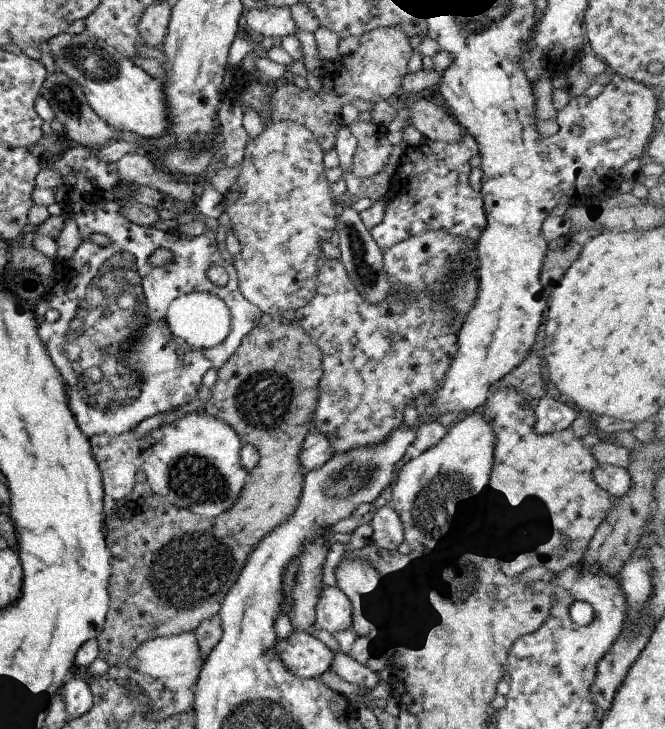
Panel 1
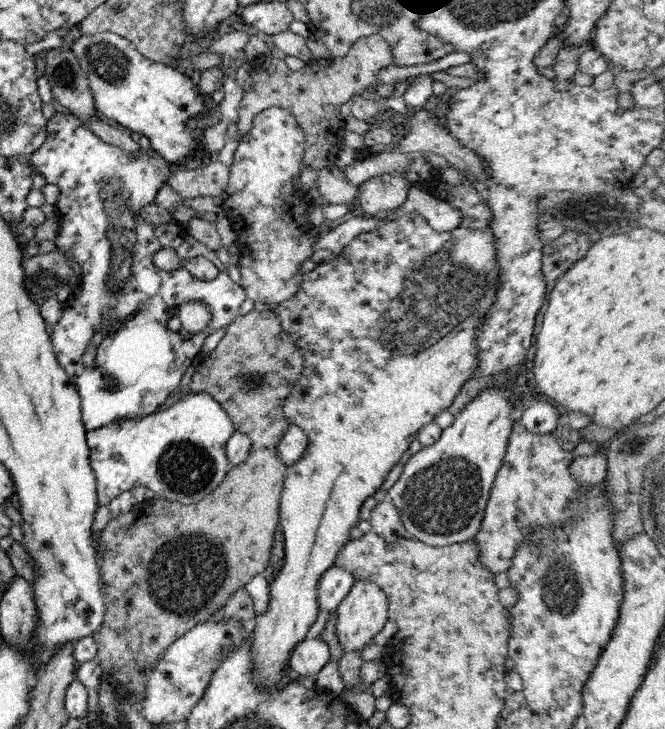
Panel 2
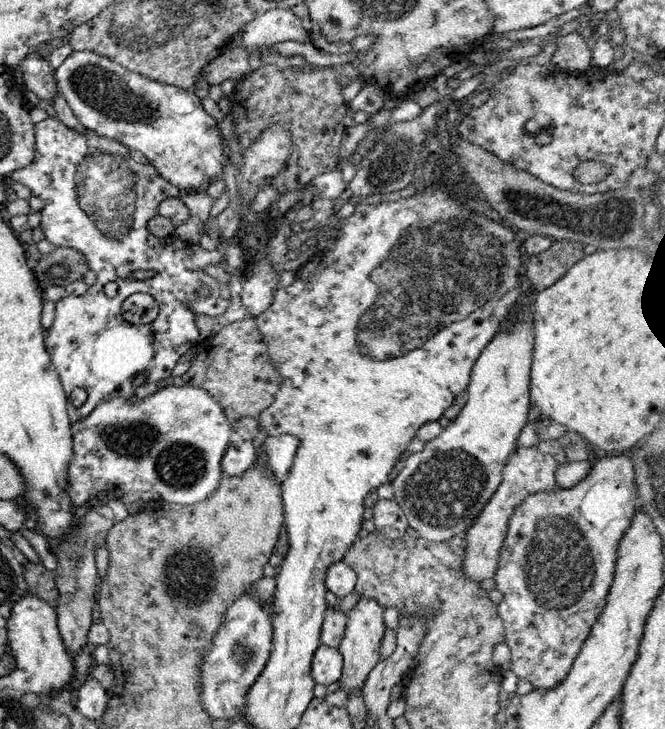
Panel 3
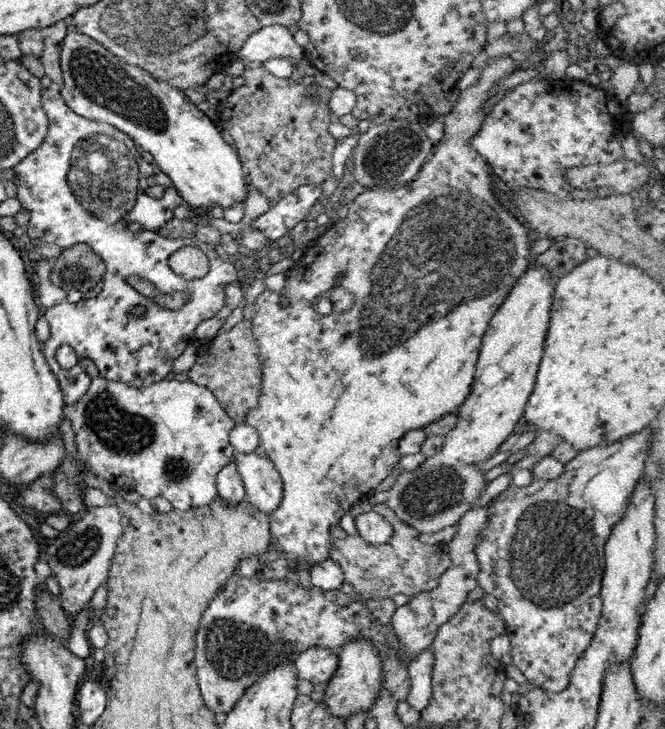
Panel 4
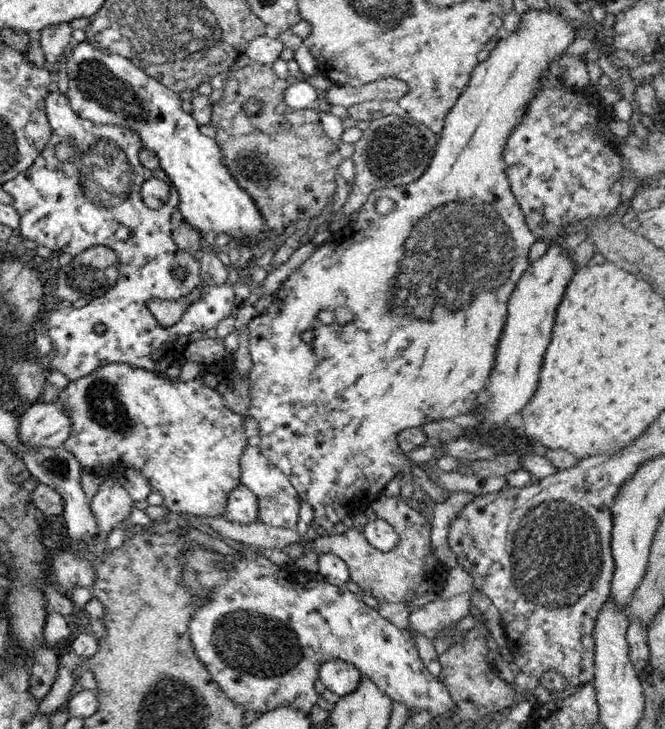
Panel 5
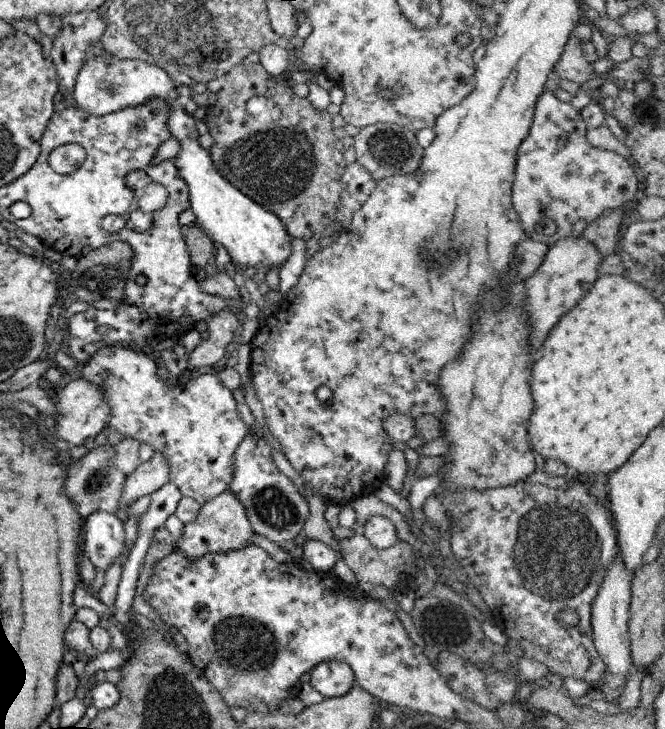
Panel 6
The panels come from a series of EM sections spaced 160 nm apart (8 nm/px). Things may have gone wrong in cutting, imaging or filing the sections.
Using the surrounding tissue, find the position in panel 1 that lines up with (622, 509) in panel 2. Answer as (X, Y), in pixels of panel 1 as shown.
(627, 507)

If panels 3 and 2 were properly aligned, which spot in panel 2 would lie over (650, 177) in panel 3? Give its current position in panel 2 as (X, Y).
(652, 175)

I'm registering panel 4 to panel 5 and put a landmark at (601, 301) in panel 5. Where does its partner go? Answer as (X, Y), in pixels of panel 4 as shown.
(605, 302)

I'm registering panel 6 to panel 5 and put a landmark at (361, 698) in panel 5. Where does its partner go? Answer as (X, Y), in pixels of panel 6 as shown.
(349, 693)

